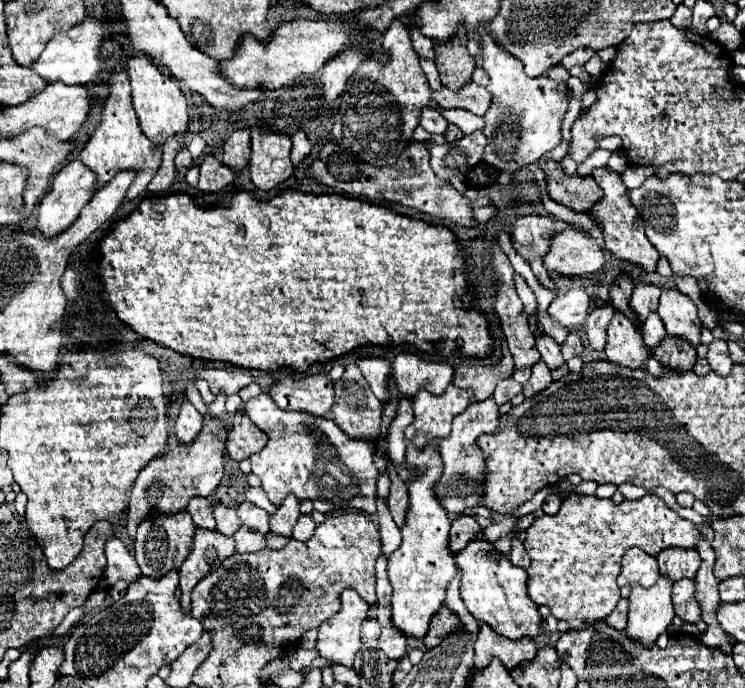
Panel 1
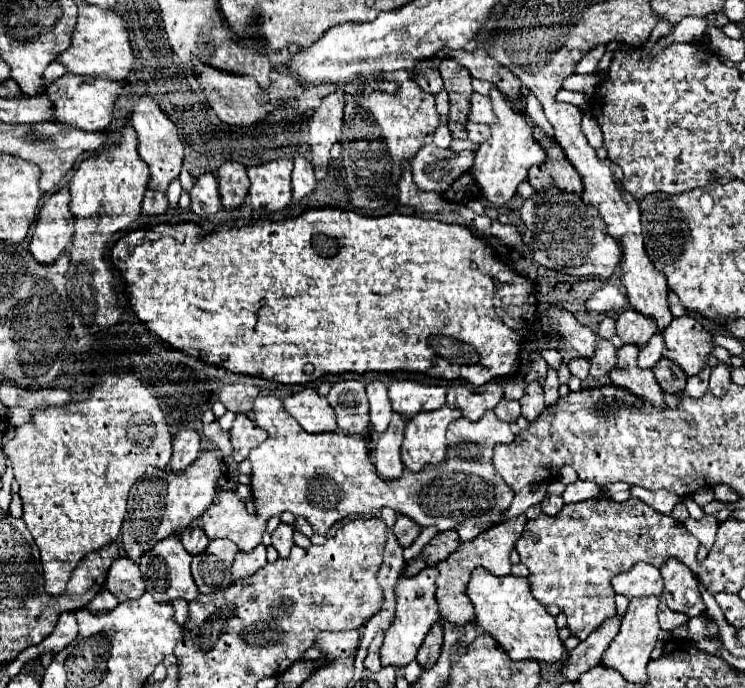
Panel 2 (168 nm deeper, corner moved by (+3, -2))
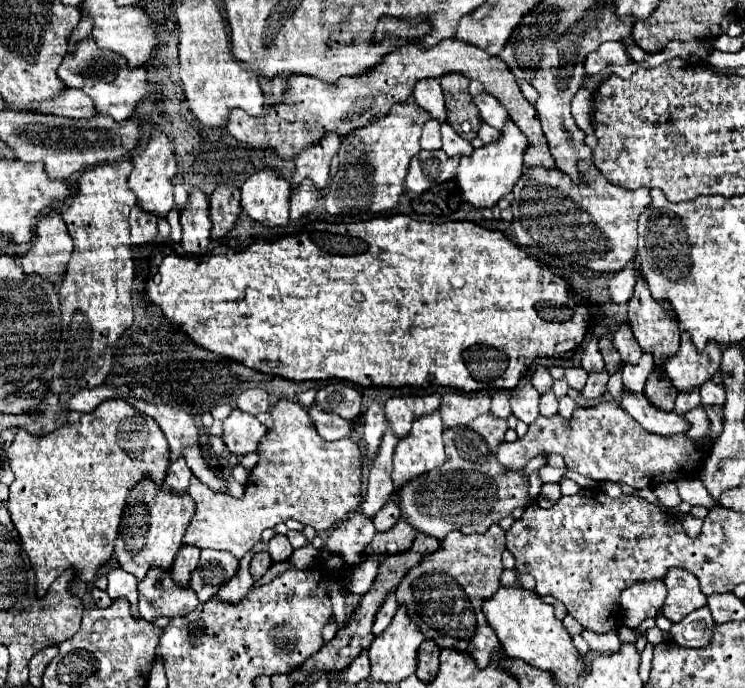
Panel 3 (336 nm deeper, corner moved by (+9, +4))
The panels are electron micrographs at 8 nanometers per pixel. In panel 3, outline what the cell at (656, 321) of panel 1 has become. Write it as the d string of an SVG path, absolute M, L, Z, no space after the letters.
M643 354L639 364L625 364L623 366L623 388L631 392L641 392L649 372L655 368L655 360L651 354Z

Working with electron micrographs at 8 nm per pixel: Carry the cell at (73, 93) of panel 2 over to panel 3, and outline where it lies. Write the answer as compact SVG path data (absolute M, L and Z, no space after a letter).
M87 38L77 46L77 52L73 58L67 56L61 62L57 76L67 88L77 88L87 92L87 96L91 96L95 104L97 114L107 114L117 122L127 120L133 114L135 104L147 96L145 68L129 68L125 58L97 48L91 38Z

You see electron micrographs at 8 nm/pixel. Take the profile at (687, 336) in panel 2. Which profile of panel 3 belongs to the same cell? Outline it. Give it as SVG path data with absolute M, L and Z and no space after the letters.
M681 332L679 352L663 360L663 370L679 392L687 392L709 380L717 372L721 358L723 350L719 344L707 344L703 352L697 352L687 332Z

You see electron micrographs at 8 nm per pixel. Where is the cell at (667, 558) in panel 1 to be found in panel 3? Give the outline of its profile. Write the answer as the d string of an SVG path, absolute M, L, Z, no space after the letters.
M669 568L663 582L667 586L663 616L671 622L679 622L689 612L707 604L707 596L701 592L699 582L691 572L681 568Z

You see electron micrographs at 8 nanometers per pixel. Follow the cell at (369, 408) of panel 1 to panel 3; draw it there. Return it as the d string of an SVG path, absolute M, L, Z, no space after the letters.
M329 382L317 390L315 400L325 412L335 412L345 420L355 420L361 414L361 394L347 382Z

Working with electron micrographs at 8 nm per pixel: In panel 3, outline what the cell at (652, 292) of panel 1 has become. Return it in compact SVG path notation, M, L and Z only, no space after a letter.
M623 322L623 324L617 326L617 330L613 334L613 344L619 350L623 362L631 362L631 364L639 362L641 348L639 348L639 342L635 340L635 336L631 332L631 326L627 322Z

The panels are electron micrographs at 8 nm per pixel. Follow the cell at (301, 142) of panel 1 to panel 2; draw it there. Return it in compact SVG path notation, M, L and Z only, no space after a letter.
M303 156L295 158L295 168L293 168L293 202L299 204L315 188L317 188L317 180L313 176L311 162L307 162Z

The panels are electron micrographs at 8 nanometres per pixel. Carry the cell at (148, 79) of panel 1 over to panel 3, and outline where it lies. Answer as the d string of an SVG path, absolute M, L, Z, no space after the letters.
M153 130L149 142L143 146L141 154L133 158L133 172L129 176L129 188L135 192L143 210L153 212L157 216L167 216L167 212L175 206L173 202L173 176L177 174L175 154L171 152L171 142L159 130Z

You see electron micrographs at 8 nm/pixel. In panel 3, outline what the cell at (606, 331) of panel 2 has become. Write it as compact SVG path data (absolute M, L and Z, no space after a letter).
M601 338L601 340L599 340L599 350L601 350L601 354L603 354L605 368L609 370L609 374L613 374L613 372L619 368L619 362L621 362L617 348L611 344L609 338Z

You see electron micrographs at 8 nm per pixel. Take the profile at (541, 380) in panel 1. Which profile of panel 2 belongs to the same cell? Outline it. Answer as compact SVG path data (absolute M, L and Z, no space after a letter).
M529 382L525 386L525 394L523 398L519 400L521 404L521 414L525 420L529 422L535 422L541 412L545 410L545 402L543 402L543 386L537 384L537 382Z

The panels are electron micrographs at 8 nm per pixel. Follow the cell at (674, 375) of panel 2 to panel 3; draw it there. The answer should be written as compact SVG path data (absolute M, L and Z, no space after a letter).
M655 368L649 374L649 380L645 384L645 394L649 402L661 410L671 412L675 406L675 398L677 398L675 386L671 384L671 380L667 380L667 374L661 368Z

